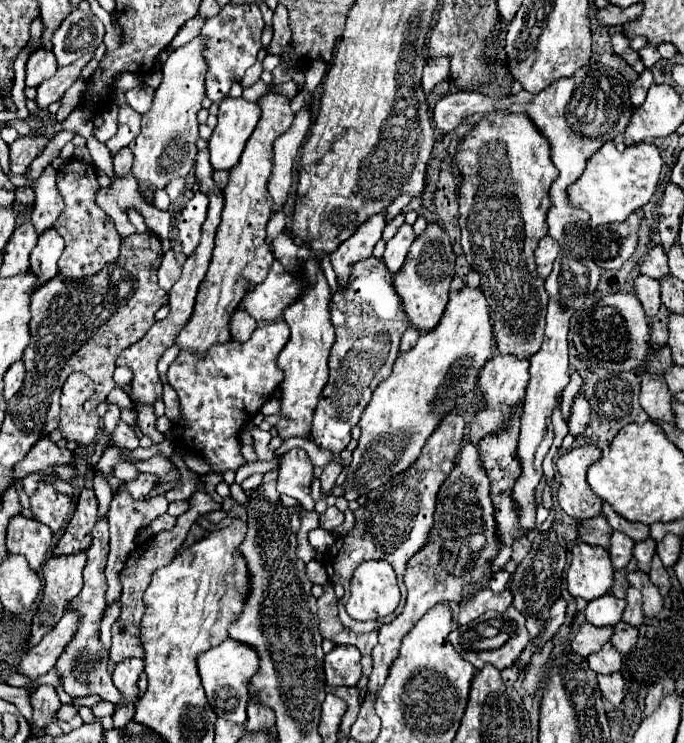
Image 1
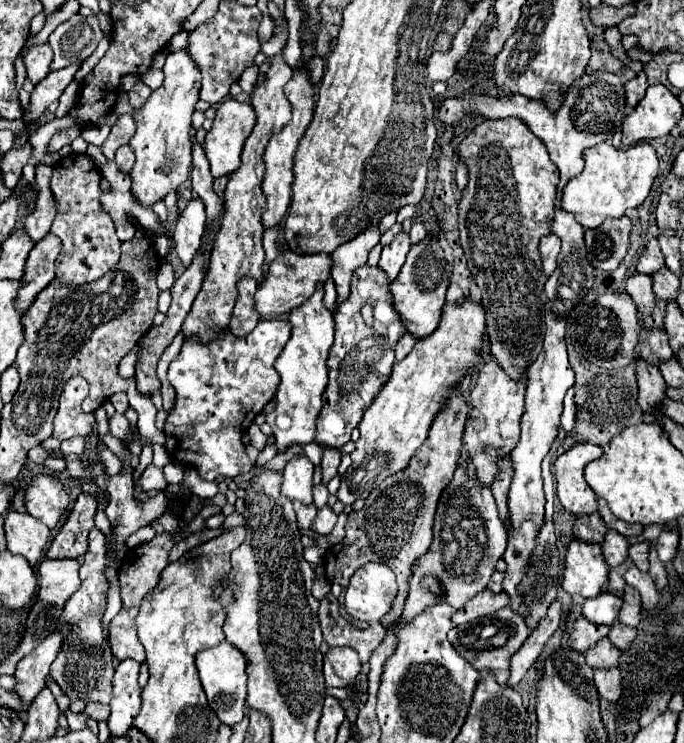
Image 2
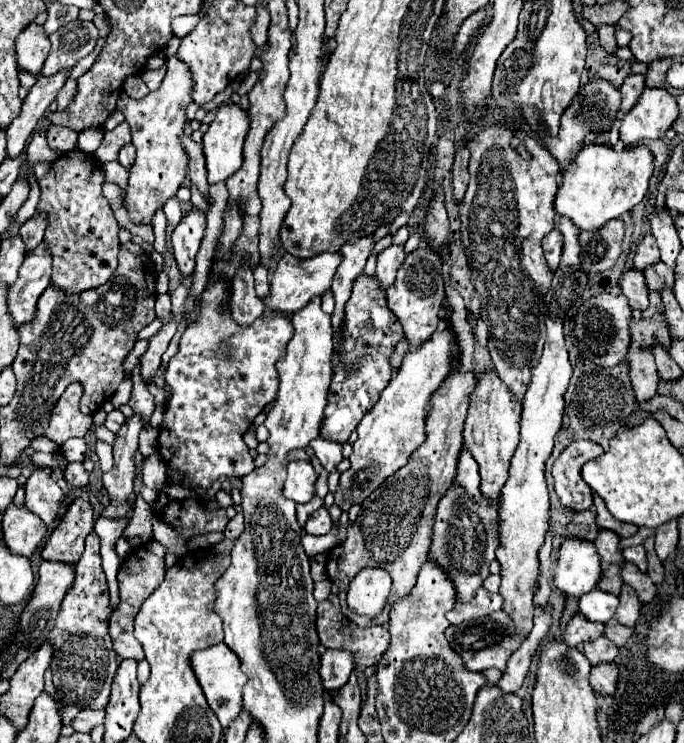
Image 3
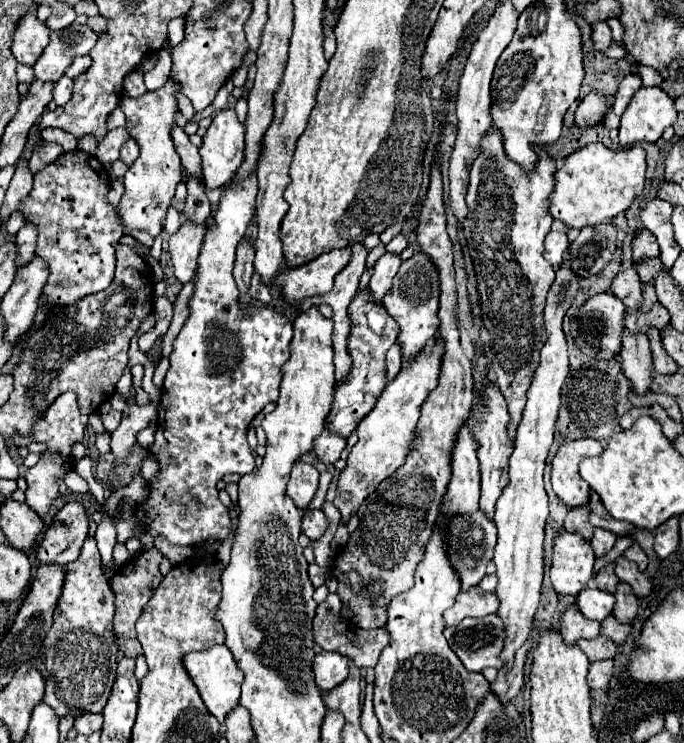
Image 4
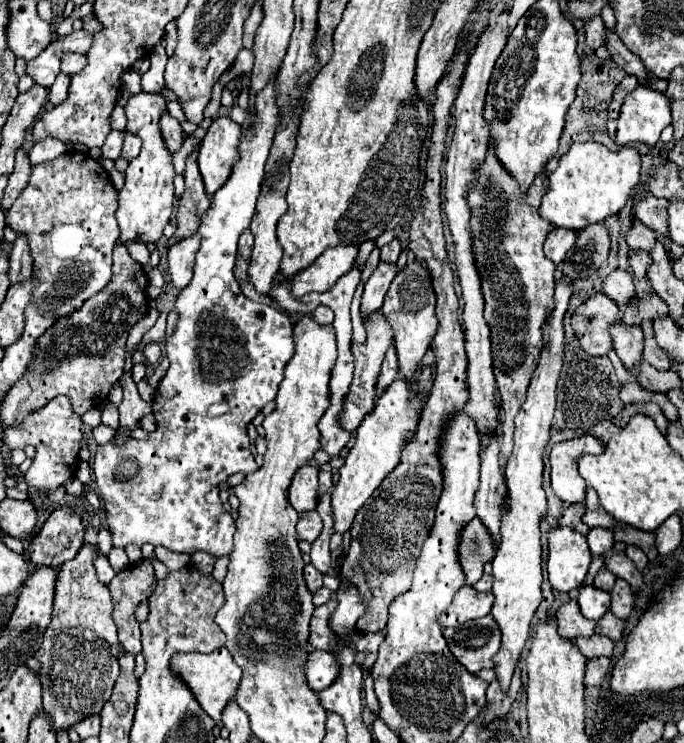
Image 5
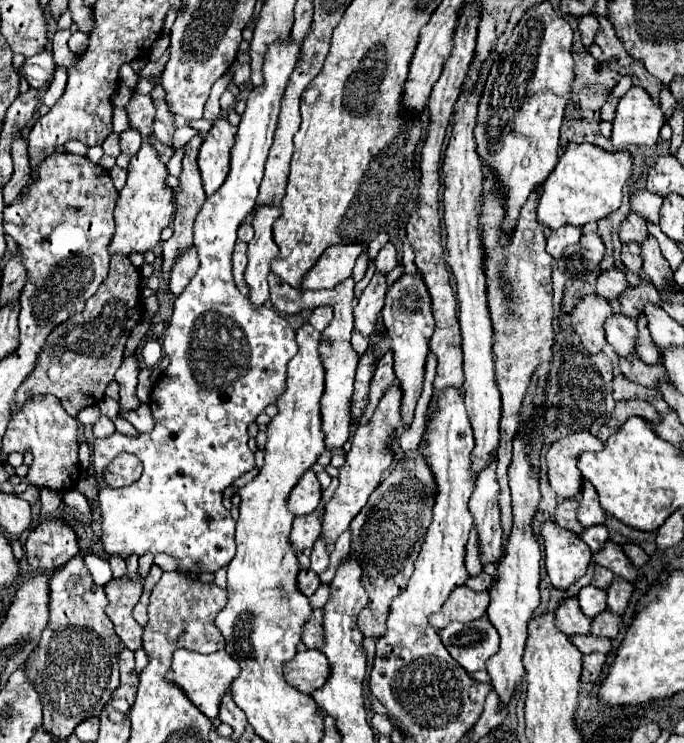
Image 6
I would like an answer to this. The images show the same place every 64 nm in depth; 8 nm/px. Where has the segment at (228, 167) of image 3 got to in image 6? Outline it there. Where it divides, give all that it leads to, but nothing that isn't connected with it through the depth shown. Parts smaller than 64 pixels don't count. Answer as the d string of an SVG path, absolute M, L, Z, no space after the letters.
M218 118L200 146L198 166L202 172L204 192L208 196L214 194L228 176L234 138L236 138L236 126L232 126L226 118Z

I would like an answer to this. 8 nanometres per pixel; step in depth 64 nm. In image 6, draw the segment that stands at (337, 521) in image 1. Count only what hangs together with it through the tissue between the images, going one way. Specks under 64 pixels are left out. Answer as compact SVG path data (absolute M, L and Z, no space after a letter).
M314 512L308 516L296 516L290 542L294 544L294 550L300 554L304 548L312 548L320 532L322 532L322 522Z

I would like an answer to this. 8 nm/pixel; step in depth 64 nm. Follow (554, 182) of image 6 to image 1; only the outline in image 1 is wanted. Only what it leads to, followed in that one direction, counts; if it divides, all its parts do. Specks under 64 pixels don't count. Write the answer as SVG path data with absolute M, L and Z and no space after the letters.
M606 142L600 152L590 158L584 176L580 176L576 184L568 188L570 202L590 214L590 226L626 220L634 210L648 204L648 200L654 196L660 168L662 158L660 150L654 144L642 142L634 148L618 152L614 142Z

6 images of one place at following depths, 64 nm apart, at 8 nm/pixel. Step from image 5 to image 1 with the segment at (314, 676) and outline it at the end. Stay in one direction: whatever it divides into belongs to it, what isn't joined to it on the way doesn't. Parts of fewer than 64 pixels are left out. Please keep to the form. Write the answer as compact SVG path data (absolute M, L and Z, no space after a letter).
M334 646L324 658L326 682L330 686L356 686L362 676L362 654L354 646Z

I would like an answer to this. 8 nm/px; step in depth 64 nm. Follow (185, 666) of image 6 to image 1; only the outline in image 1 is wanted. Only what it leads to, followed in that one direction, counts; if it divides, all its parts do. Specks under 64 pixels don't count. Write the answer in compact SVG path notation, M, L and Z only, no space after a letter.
M228 638L216 648L210 648L202 656L198 656L198 672L206 690L206 698L212 706L212 710L218 714L218 718L244 724L246 722L246 704L250 700L250 678L258 672L260 656L254 648L250 648L244 642L238 642L234 638Z

